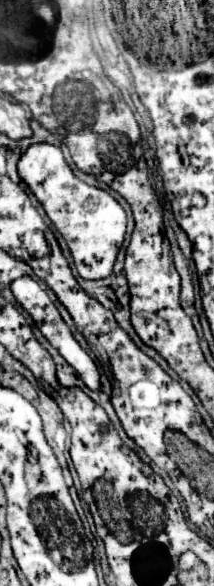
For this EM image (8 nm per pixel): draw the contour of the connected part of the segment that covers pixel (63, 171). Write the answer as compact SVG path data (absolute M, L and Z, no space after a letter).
M54 144L28 146L18 160L18 174L38 198L54 228L64 236L78 274L84 280L110 276L126 234L126 212L122 206L106 190L88 186L76 178L62 156L62 150Z

